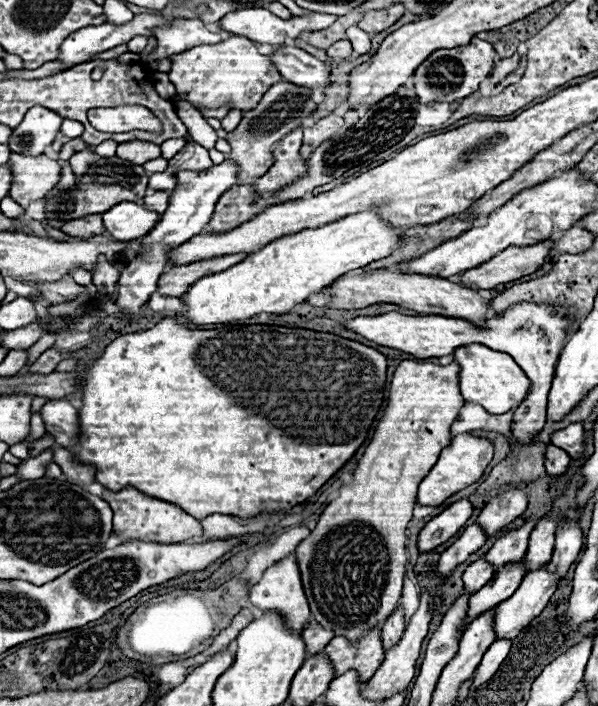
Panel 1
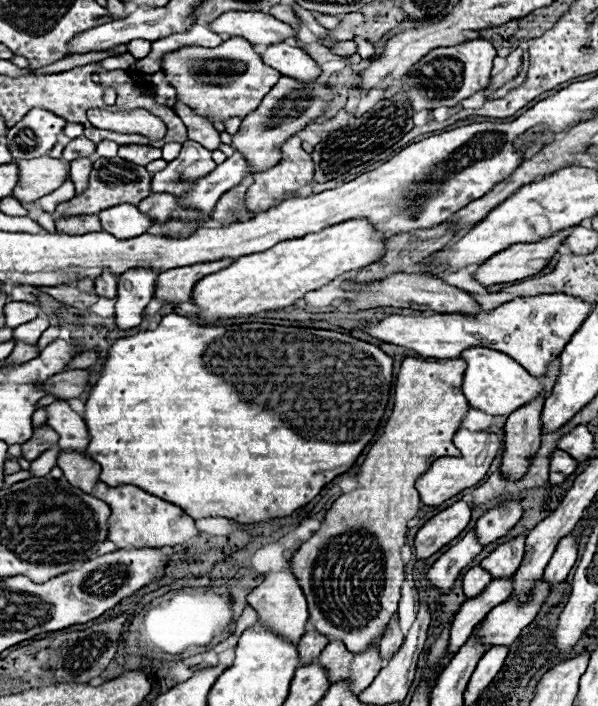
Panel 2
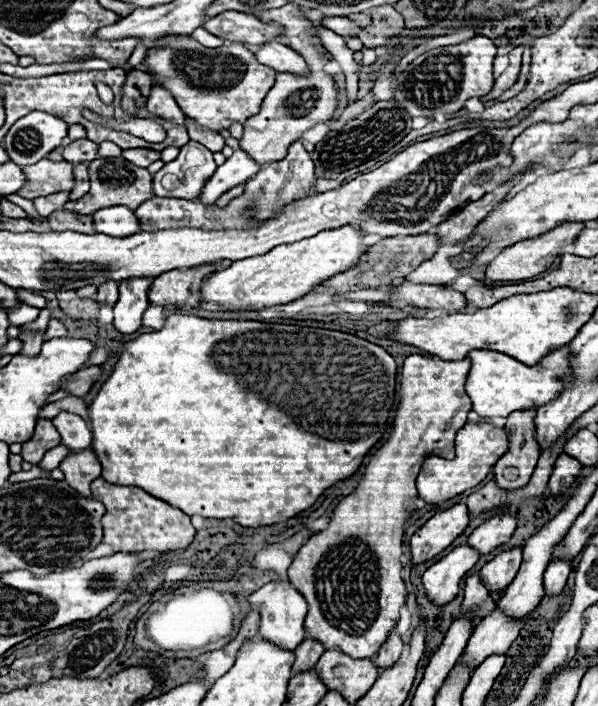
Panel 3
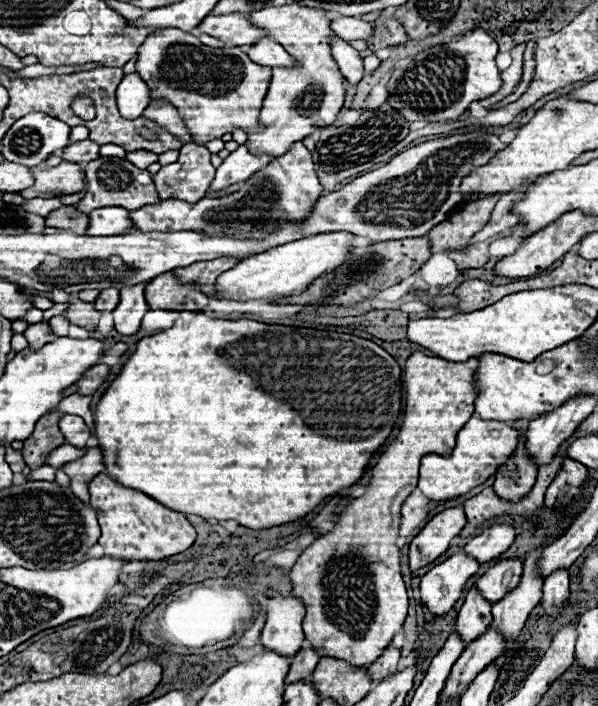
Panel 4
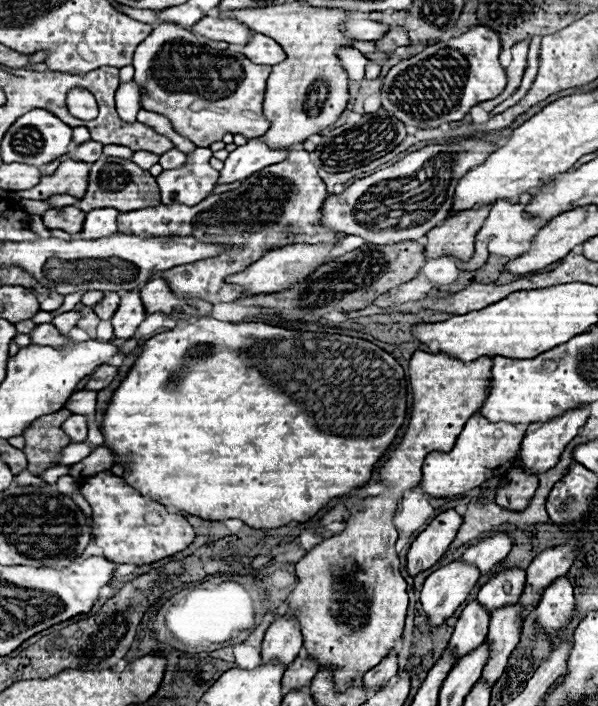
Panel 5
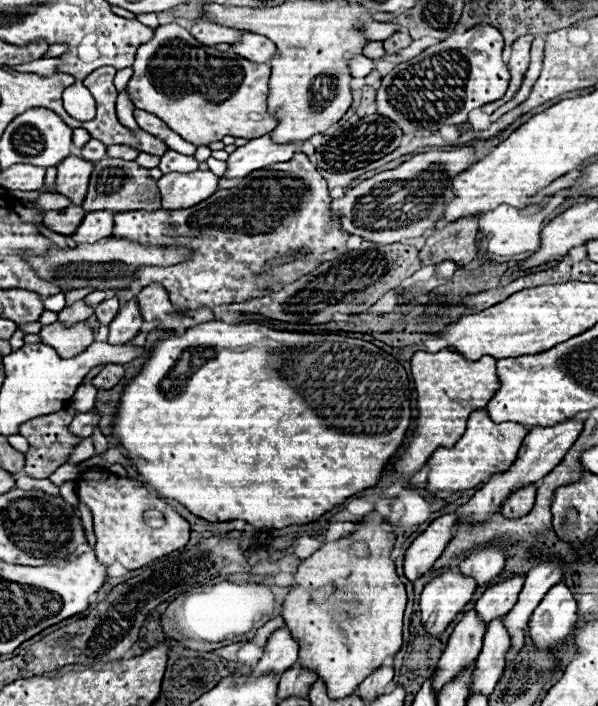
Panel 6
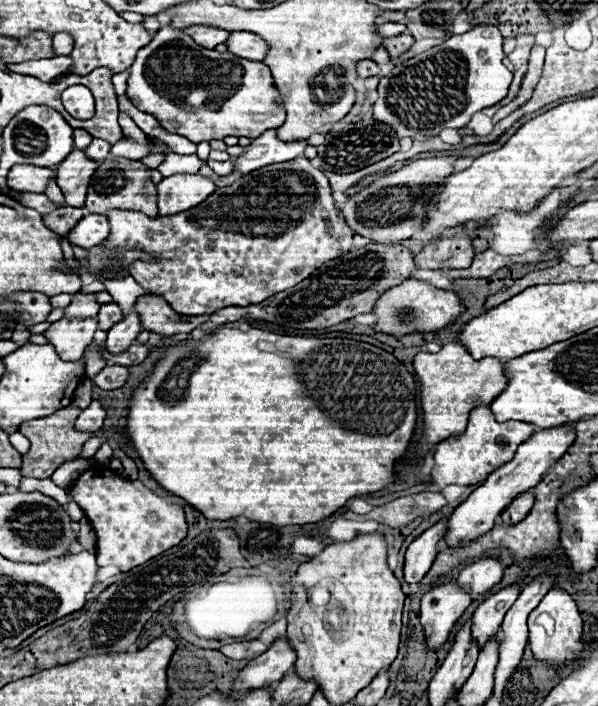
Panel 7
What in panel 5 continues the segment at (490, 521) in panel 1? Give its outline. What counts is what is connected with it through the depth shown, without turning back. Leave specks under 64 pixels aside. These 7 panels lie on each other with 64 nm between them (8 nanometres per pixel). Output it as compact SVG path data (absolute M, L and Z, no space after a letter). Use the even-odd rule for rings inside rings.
M494 532L492 536L480 538L478 542L470 544L462 554L462 560L468 564L476 564L480 572L492 574L506 558L512 548L512 536L508 532Z

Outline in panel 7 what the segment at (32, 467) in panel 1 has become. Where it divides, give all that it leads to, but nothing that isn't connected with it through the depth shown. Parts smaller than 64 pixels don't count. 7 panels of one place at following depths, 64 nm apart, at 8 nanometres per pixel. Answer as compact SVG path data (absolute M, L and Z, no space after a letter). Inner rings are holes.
M92 436L84 446L82 446L82 450L80 450L80 454L78 454L78 458L92 458L94 454L96 454L96 450L100 448L100 444L102 444L102 438L98 438L98 436Z

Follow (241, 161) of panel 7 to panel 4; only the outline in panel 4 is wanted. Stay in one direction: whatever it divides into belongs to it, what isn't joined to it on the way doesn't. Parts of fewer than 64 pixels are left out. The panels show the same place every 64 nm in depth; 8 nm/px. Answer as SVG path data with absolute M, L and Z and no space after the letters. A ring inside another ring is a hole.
M240 146L228 158L224 158L220 168L216 168L216 176L214 176L206 196L212 196L214 192L220 192L232 184L248 180L254 172L258 172L260 168L264 168L264 164L268 164L272 160L274 158L270 158L270 156L254 156L248 152L246 146Z

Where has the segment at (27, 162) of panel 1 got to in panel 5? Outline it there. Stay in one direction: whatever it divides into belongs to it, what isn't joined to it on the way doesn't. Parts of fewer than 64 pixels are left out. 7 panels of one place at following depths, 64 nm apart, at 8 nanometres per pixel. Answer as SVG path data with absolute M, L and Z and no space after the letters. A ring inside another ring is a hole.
M64 160L56 168L54 174L42 176L40 182L30 188L15 192L20 198L30 200L48 200L52 194L70 194L76 198L82 198L86 192L88 180L88 164L78 160Z

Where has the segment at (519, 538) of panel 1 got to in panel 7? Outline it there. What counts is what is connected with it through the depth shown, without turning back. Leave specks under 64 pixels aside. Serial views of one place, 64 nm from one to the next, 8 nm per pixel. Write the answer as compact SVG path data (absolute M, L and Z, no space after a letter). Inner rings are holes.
M510 584L494 594L488 594L480 606L476 608L474 616L472 616L472 634L476 638L476 642L480 644L480 648L486 644L488 636L496 634L496 630L502 624L504 614L508 612L508 608L516 602L516 596L520 594L520 586L518 584Z

